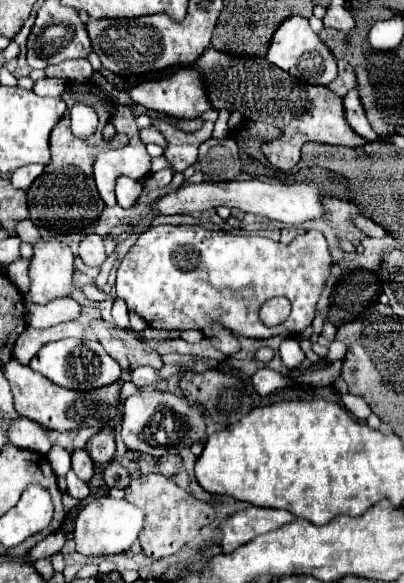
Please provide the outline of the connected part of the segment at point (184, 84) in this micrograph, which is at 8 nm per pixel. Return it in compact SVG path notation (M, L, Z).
M179 69L175 71L171 77L167 79L157 79L157 81L143 81L143 83L137 83L135 87L131 87L129 91L129 97L137 103L137 105L143 105L151 111L157 111L157 113L165 113L165 115L171 115L171 117L177 117L177 119L195 119L199 113L211 109L209 105L209 99L205 95L205 87L201 83L201 73L199 71L193 71L193 69Z

